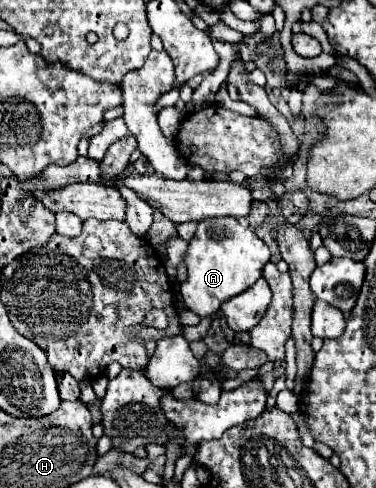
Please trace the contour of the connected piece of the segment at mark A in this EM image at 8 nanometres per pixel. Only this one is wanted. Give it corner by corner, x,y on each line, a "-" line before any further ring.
214,217
198,223
194,239
188,243
184,253
184,263
188,267
188,277
182,283
180,291
184,303
198,317
210,317
220,309
220,305
242,291
250,289
264,271
264,265
270,261
270,249
254,233
252,227
246,227
234,217

